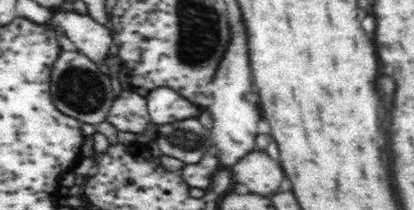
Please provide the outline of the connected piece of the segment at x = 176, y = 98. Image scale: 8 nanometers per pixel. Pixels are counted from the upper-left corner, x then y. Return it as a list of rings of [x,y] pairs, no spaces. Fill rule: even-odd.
[[[159,88],[159,90],[148,92],[145,100],[149,110],[148,114],[151,114],[151,122],[157,125],[166,125],[169,122],[189,118],[189,116],[197,116],[199,110],[203,110],[203,107],[193,106],[181,94],[169,88]]]

